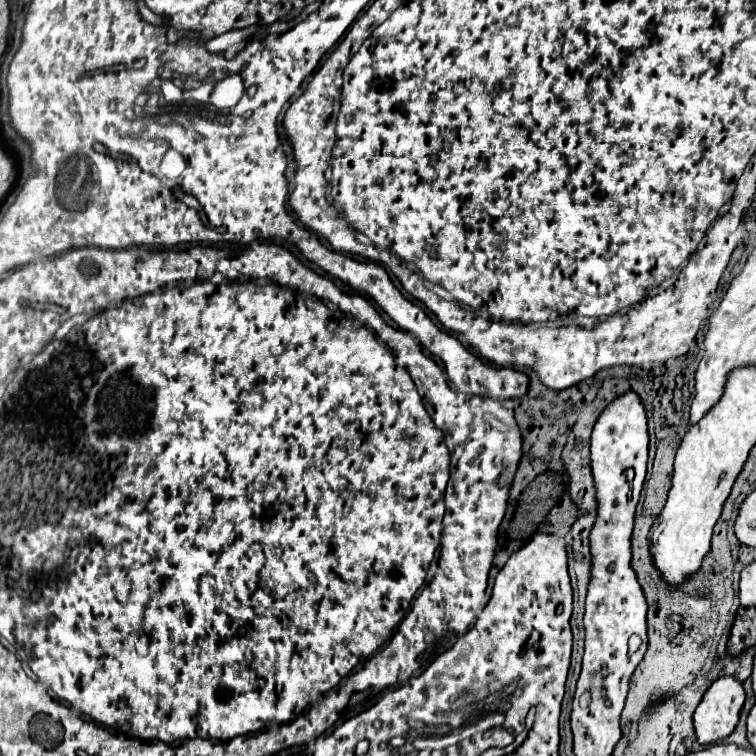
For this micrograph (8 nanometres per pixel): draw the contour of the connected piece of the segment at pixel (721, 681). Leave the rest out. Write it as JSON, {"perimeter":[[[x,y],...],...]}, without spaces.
{"perimeter":[[[718,678],[704,694],[694,712],[694,730],[702,746],[728,738],[740,720],[746,692],[742,684],[732,678]]]}

